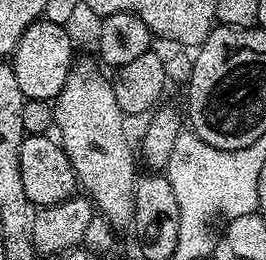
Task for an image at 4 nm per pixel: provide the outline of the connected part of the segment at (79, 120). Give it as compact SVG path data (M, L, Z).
M78 59L74 63L63 82L63 90L59 90L56 100L52 101L53 123L61 149L67 154L75 170L77 183L92 200L94 209L107 217L115 230L128 229L133 223L135 214L135 186L139 175L139 164L135 159L134 145L133 148L129 145L129 136L125 133L127 117L123 110L119 110L119 102L115 102L113 81L100 71L105 73L94 59L92 61Z

